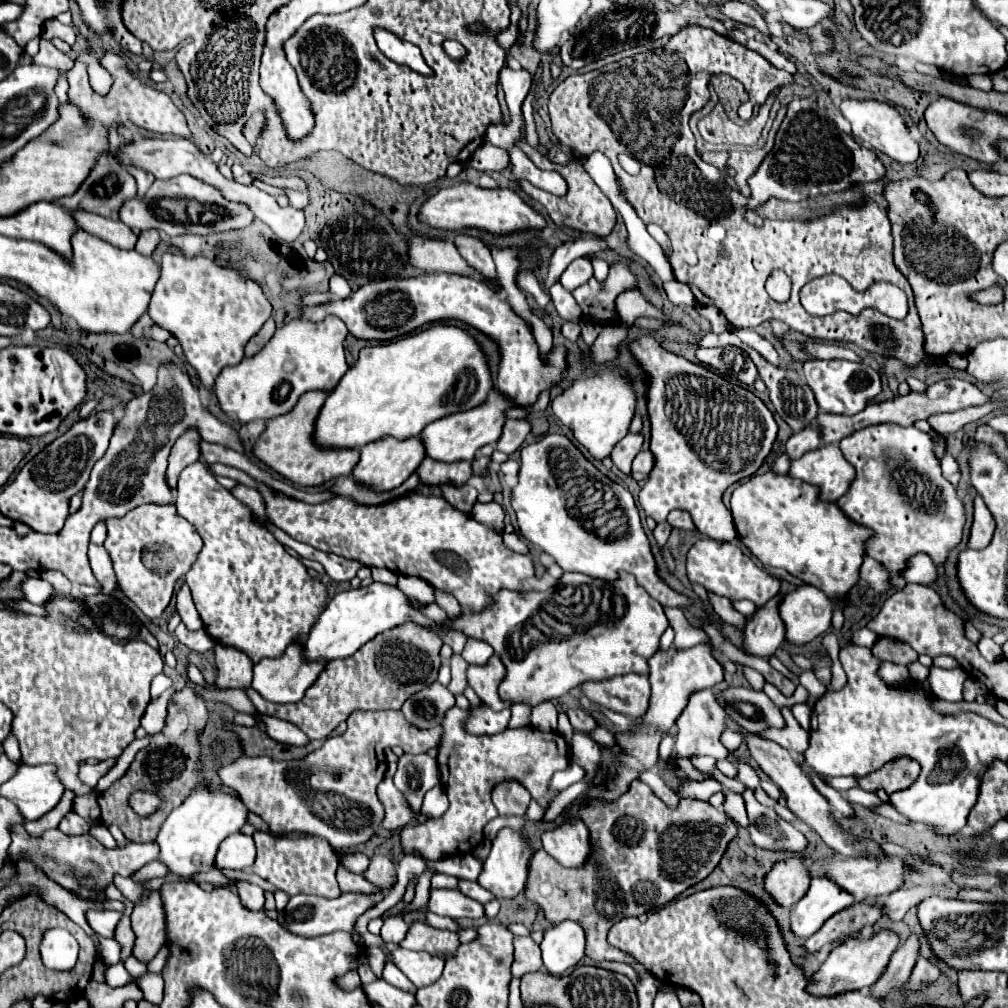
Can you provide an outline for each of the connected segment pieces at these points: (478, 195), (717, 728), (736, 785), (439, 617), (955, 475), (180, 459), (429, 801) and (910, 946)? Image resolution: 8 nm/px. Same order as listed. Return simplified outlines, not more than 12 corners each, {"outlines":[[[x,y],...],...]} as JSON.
{"outlines":[[[462,181],[420,211],[438,229],[544,227],[516,191]],[[694,691],[676,719],[676,753],[726,759],[726,713]],[[715,769],[712,779],[729,791],[742,794],[745,786]],[[435,603],[422,614],[439,624],[449,620],[447,613]],[[944,451],[942,473],[946,479],[956,483],[960,479],[958,461]],[[196,429],[174,443],[166,483],[172,493],[182,469],[200,461]],[[440,784],[426,793],[420,812],[438,818],[448,807]],[[910,935],[888,963],[872,995],[886,997],[908,981],[918,959],[920,937]]]}

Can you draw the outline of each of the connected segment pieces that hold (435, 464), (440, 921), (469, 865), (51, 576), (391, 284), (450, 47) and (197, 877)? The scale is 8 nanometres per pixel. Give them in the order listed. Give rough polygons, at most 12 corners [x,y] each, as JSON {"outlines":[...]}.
{"outlines":[[[426,457],[422,483],[464,485],[472,477],[470,461],[444,463]],[[430,911],[425,920],[435,928],[454,932],[459,927],[454,919],[441,917]],[[468,855],[428,861],[427,867],[456,879],[476,881],[482,863]],[[57,570],[41,573],[59,596],[72,593],[71,582]],[[468,275],[372,281],[304,309],[354,337],[398,339],[456,319],[498,341],[496,385],[520,407],[564,377],[526,321]],[[445,41],[444,48],[454,60],[463,59],[466,54],[460,43]],[[218,870],[200,872],[193,879],[198,884],[212,883],[214,887],[235,885]]]}

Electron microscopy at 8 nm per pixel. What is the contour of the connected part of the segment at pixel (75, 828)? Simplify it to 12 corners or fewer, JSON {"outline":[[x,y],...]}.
{"outline":[[66,815],[60,831],[66,835],[80,835],[88,825],[78,815]]}

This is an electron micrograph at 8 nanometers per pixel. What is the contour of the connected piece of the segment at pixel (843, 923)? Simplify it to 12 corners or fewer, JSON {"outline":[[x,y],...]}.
{"outline":[[860,901],[832,915],[804,943],[808,953],[852,935],[882,917],[878,903]]}

